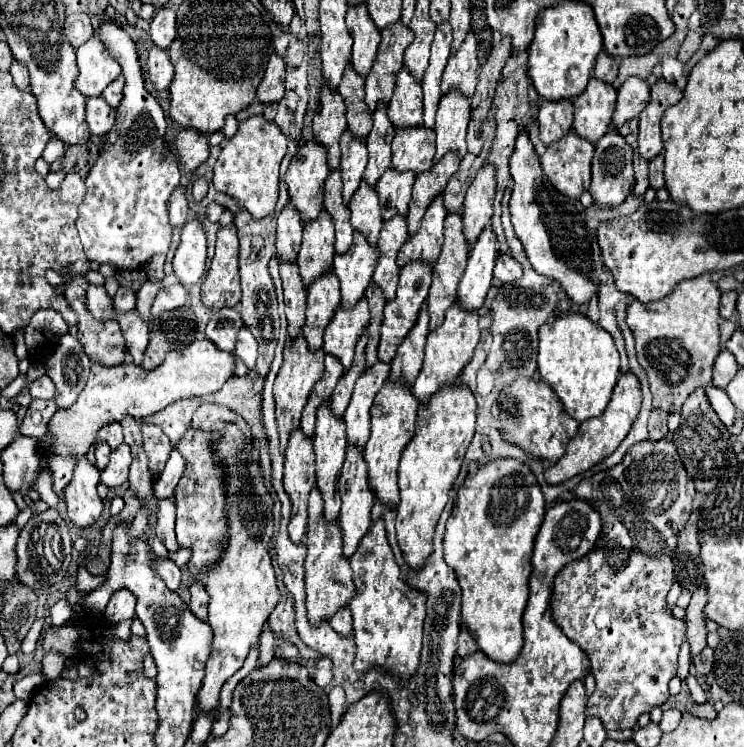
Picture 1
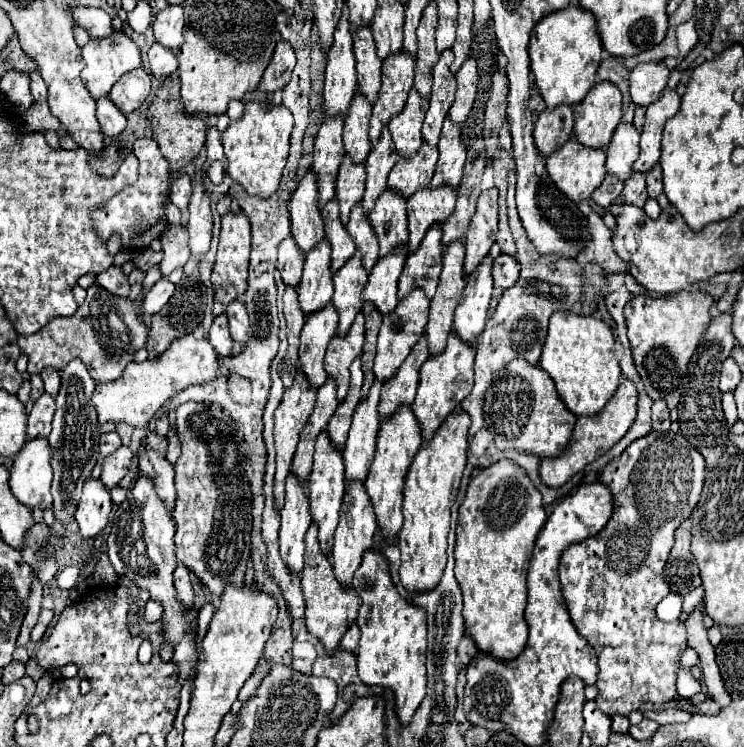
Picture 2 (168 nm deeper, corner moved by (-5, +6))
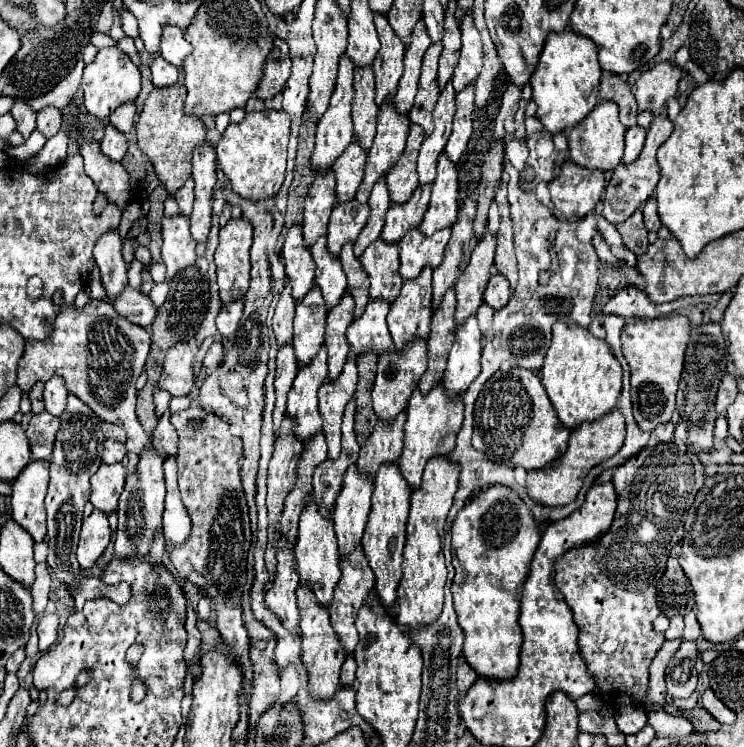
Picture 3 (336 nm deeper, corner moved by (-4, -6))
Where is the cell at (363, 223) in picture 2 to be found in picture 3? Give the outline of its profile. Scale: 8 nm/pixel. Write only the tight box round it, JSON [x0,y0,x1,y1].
[339,242,369,316]

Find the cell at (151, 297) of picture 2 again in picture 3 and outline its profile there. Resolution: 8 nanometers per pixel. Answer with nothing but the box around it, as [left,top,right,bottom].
[113,286,157,328]

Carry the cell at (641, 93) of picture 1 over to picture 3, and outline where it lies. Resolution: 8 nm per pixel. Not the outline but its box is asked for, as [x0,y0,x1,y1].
[635,62,681,112]

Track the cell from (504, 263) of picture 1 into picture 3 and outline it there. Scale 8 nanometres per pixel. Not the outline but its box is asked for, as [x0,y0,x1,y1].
[483,274,511,310]

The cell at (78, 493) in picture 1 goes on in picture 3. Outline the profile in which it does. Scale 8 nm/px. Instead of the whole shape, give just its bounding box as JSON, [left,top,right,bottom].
[77,510,111,568]

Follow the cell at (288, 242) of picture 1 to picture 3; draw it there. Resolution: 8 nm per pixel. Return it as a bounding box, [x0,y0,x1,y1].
[273,278,295,346]

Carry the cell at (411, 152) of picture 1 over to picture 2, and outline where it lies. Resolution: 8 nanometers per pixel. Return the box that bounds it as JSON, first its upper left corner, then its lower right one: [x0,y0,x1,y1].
[388,142,438,200]

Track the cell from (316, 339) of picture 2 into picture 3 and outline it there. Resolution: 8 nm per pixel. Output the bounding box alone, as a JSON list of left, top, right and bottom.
[287,344,327,440]

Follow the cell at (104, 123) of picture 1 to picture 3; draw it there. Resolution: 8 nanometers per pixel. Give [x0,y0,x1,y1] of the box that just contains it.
[101,122,127,162]

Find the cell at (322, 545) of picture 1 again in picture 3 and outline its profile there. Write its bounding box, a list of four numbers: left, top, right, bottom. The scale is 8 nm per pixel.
[297,582,345,698]

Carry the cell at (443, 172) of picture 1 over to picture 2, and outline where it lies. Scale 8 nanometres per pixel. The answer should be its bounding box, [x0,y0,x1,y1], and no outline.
[408,186,456,252]

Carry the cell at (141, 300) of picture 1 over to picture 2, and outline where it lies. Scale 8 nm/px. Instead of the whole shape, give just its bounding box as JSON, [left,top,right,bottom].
[160,222,190,276]

